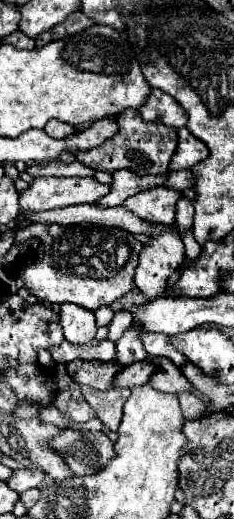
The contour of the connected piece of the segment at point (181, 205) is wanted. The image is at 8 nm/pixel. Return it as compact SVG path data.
M184 196L182 202L178 202L178 210L176 212L176 225L181 233L192 228L192 216L194 216L194 206L192 206L192 202Z

